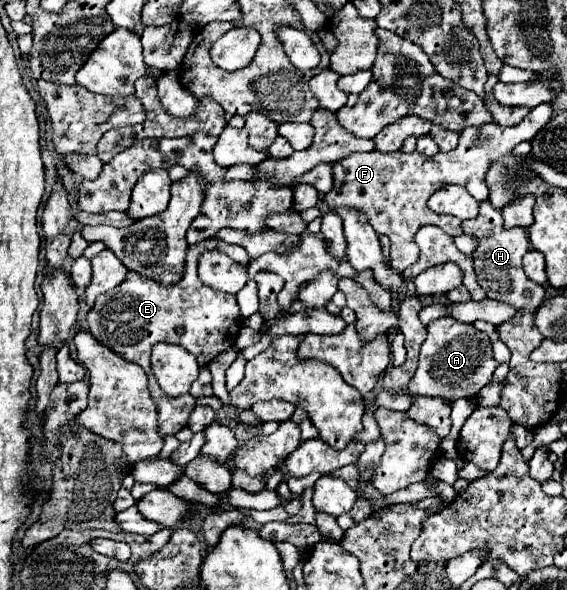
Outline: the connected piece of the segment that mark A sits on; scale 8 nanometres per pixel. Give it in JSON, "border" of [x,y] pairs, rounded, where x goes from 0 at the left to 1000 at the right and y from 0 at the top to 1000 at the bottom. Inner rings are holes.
{"border":[[[785,536],[753,553],[753,576],[743,586],[739,620],[721,647],[721,664],[728,671],[764,671],[795,681],[810,675],[838,675],[841,664],[862,651],[877,620],[880,617],[869,610],[866,597],[866,576],[855,563]]]}

